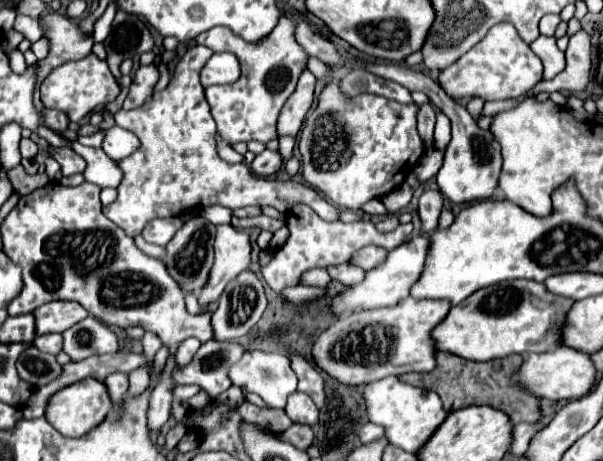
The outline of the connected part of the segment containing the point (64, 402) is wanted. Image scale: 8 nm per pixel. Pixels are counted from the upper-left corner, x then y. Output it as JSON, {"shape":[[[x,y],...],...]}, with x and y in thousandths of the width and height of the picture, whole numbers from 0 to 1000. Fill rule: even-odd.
{"shape":[[[143,820],[136,829],[126,829],[123,837],[109,837],[100,850],[93,850],[83,863],[83,876],[76,885],[76,911],[109,950],[129,950],[156,933],[163,915],[172,915],[172,907],[182,898],[186,872],[182,855],[176,855],[176,833],[163,829],[156,820]]]}

